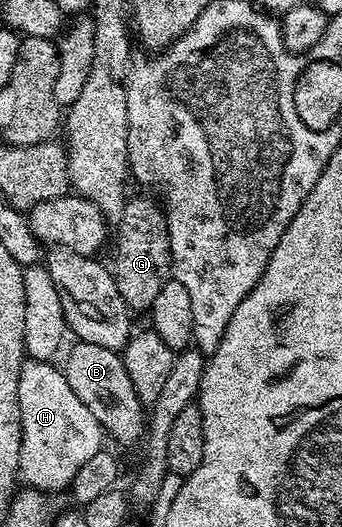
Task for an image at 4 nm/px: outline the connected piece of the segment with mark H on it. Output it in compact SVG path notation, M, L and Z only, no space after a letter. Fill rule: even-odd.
M30 358L19 373L19 413L21 414L20 478L28 486L46 493L72 488L75 473L103 449L99 421L67 385L60 366ZM26 479L26 480L25 480Z

